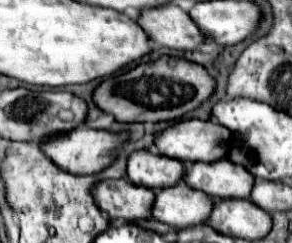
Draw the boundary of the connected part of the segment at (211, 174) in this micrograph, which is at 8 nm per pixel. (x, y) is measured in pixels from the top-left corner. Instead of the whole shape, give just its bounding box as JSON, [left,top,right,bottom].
[184,158,254,198]

